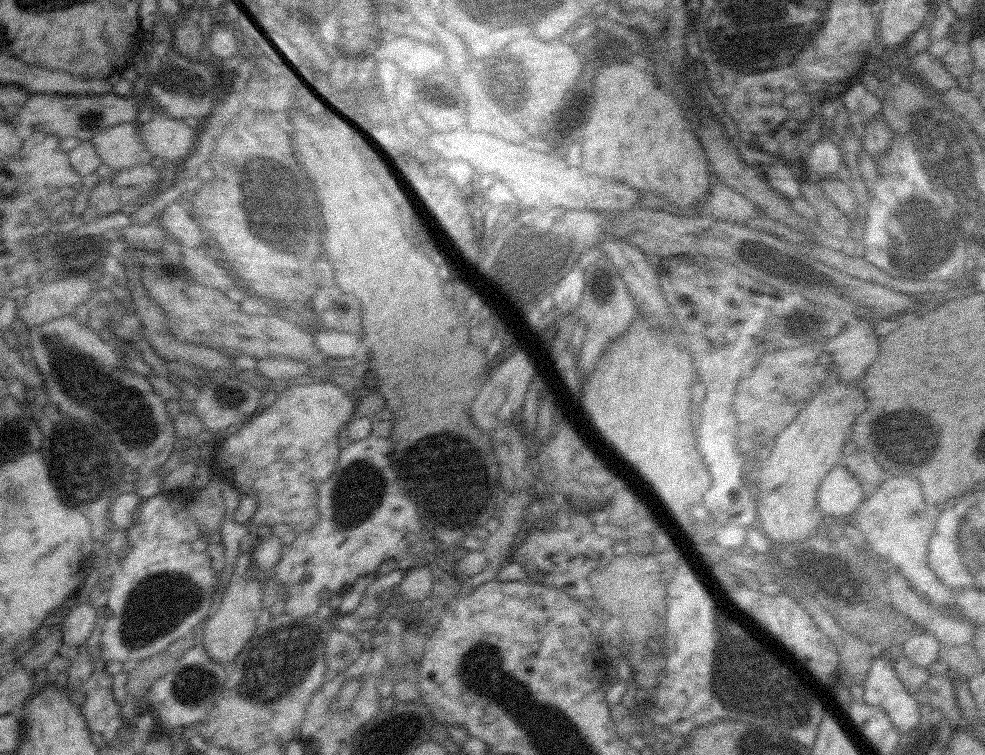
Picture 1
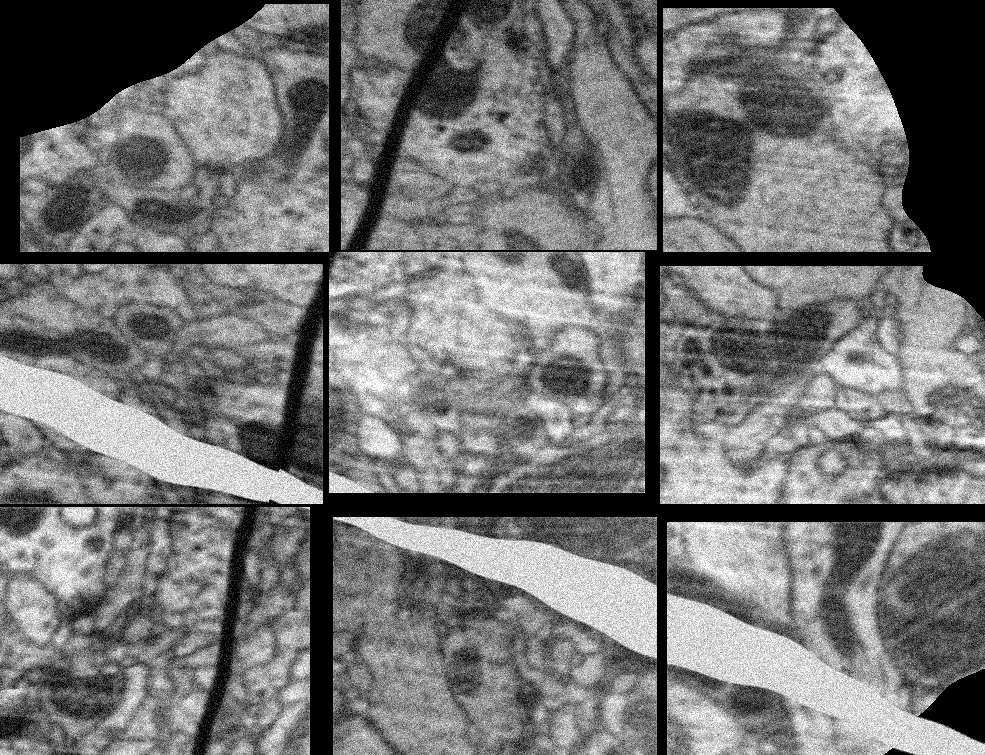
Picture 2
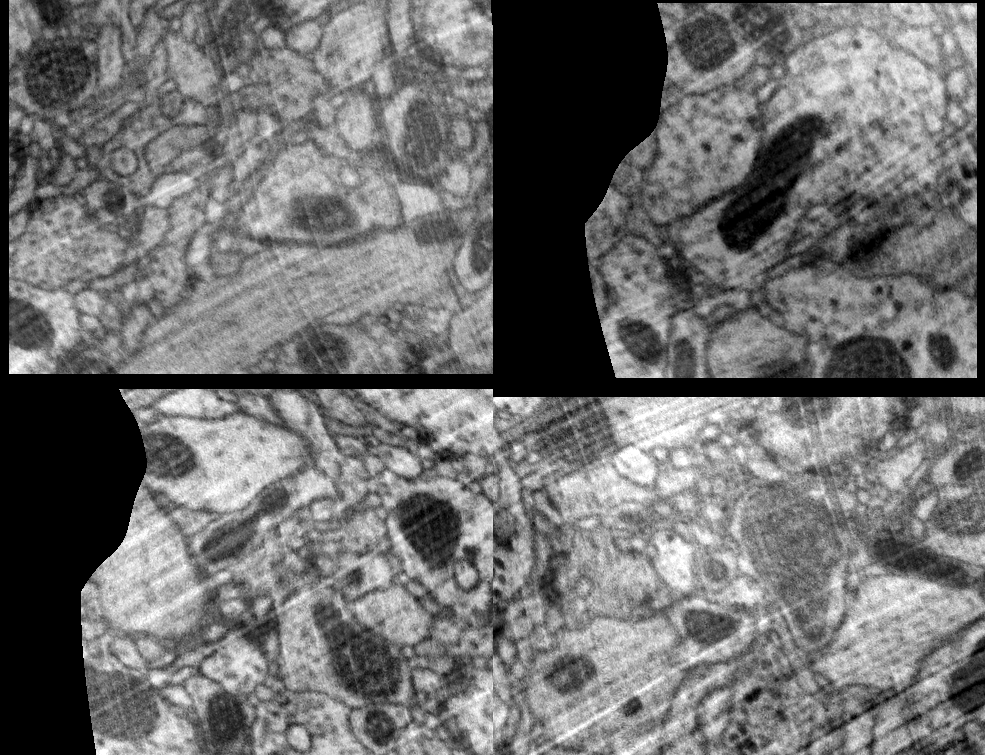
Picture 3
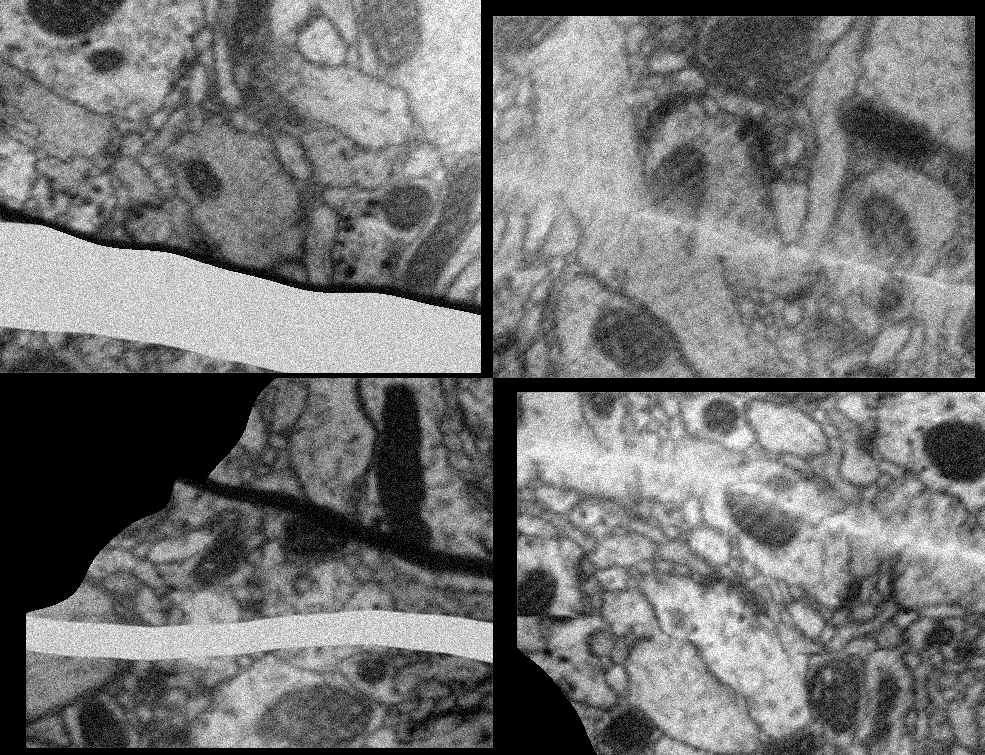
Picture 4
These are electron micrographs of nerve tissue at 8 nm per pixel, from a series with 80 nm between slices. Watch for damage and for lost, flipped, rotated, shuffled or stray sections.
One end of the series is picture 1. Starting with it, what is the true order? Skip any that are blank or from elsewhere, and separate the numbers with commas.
1, 4, 3, 2

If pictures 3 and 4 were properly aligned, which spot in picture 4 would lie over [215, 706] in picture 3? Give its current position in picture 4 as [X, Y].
[208, 564]

